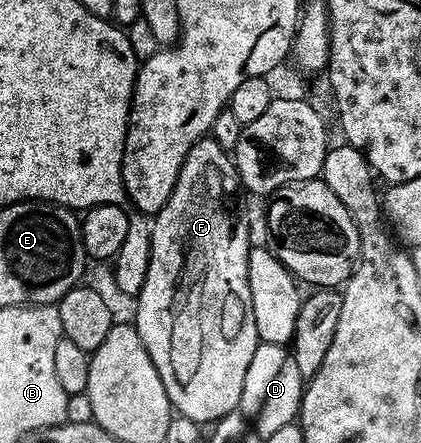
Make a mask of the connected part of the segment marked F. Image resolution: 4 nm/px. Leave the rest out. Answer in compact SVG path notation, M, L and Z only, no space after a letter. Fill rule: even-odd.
M204 137L197 140L189 149L185 161L181 165L181 173L173 185L173 193L169 201L160 211L156 211L151 223L151 256L149 257L148 271L145 273L144 284L141 285L135 303L135 319L133 325L161 377L161 385L165 385L165 393L169 397L172 408L180 416L191 418L200 425L214 425L221 417L236 410L241 401L241 389L245 385L245 373L249 369L249 361L253 361L253 353L260 345L257 333L257 321L253 321L253 293L249 293L249 253L253 246L251 231L239 212L239 170L235 167L235 160L229 154L228 148L218 143L214 137Z

